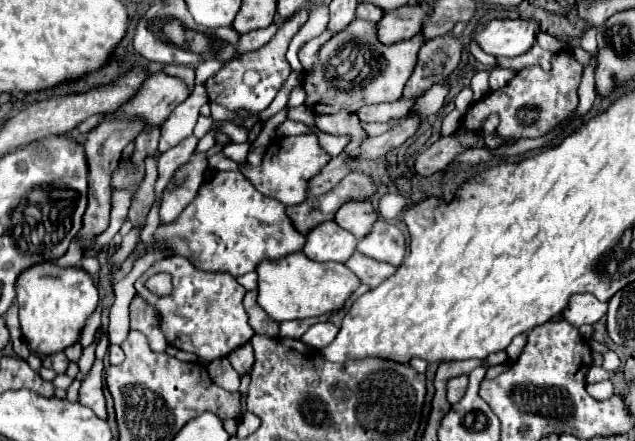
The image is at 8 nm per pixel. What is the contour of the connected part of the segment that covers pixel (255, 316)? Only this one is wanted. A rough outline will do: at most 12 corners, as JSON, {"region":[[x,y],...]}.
{"region":[[256,290],[246,292],[244,308],[256,334],[278,336],[280,322],[256,302]]}

